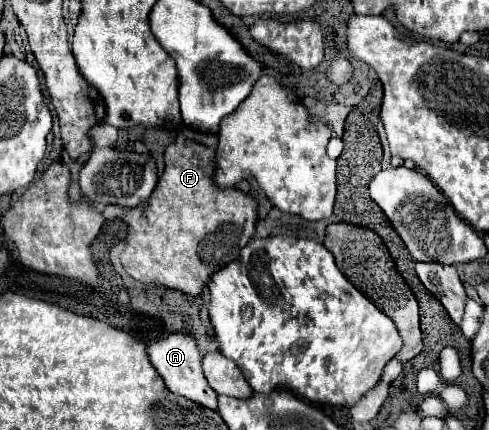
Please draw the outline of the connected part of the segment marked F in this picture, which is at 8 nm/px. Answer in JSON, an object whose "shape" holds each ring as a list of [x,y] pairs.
{"shape":[[[183,126],[175,142],[167,146],[165,150],[165,172],[159,178],[157,188],[153,190],[153,196],[149,196],[149,200],[145,200],[145,204],[139,204],[137,208],[107,206],[103,210],[103,216],[107,220],[121,218],[129,226],[129,232],[125,238],[127,246],[121,254],[121,264],[131,278],[143,284],[179,290],[189,296],[199,296],[209,276],[219,272],[233,258],[239,258],[241,248],[245,248],[247,242],[251,240],[255,232],[255,222],[257,222],[257,204],[253,200],[253,208],[251,208],[251,196],[243,194],[241,190],[235,190],[235,188],[221,190],[213,186],[211,174],[213,174],[215,148],[217,148],[215,134],[203,134],[189,126]]]}

